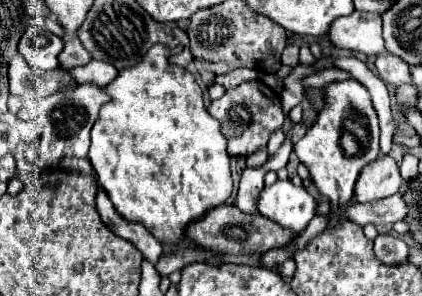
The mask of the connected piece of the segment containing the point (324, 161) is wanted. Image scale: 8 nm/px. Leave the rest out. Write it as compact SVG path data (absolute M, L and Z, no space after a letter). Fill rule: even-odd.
M355 78L343 82L329 82L323 86L323 108L317 112L315 122L307 130L307 134L295 144L295 154L309 168L311 178L321 194L329 198L331 212L329 224L337 226L341 222L343 206L353 198L353 186L359 172L379 158L379 120L371 102L369 90L357 82ZM349 132L359 142L359 152L355 156L347 156L341 146L341 136Z

